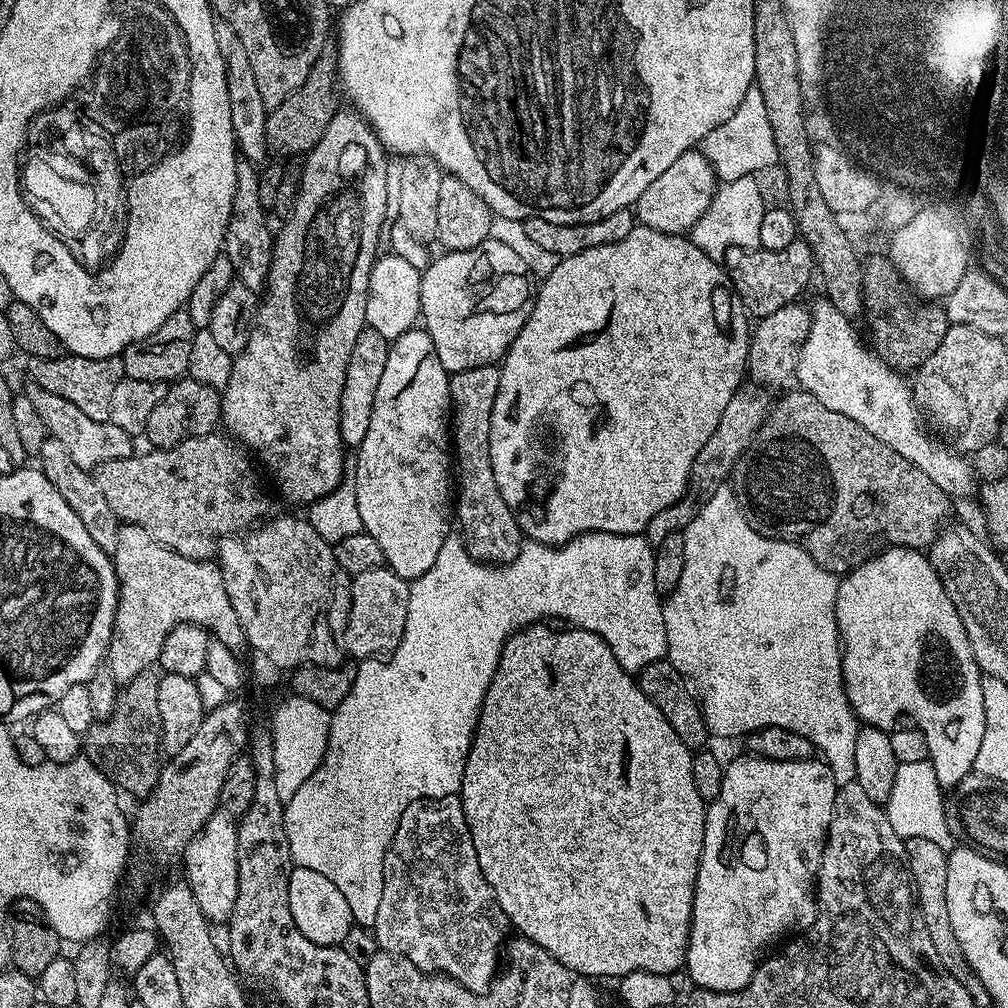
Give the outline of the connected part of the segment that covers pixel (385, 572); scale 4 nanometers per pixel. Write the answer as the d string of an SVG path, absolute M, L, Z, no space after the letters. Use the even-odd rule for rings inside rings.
M385 566L362 570L362 574L351 577L351 582L350 610L344 631L345 653L356 662L391 656L398 642L402 642L402 634L406 630L406 610L410 606L409 581L398 578L398 574Z

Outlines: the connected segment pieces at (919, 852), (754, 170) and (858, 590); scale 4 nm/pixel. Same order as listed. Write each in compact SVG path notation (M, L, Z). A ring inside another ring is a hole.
M908 836L904 840L904 849L908 859L908 868L912 871L912 886L916 890L916 904L920 907L922 922L926 922L926 930L934 942L934 950L940 959L939 967L950 973L970 994L970 998L978 1006L989 1003L988 991L982 986L980 979L972 973L972 967L962 954L962 946L958 946L958 937L950 926L950 910L946 906L946 862L948 852L939 844L939 839L930 836Z
M753 86L746 98L742 98L738 110L734 110L734 114L730 114L730 118L726 118L722 126L716 127L702 141L702 151L712 164L717 179L728 183L736 178L760 174L760 171L772 166L774 168L779 163L779 156L777 143L770 131L772 126L766 112L766 102L760 89Z
M888 548L872 556L862 566L847 573L838 583L836 595L836 621L840 631L840 647L842 649L842 674L846 686L846 698L854 710L857 721L870 728L892 730L897 727L899 716L909 716L911 723L926 734L928 743L928 760L934 780L941 789L955 788L962 778L973 775L978 750L982 750L982 734L986 734L986 710L982 706L982 673L974 662L974 650L970 650L970 638L966 638L966 626L962 626L962 618L958 618L958 610L954 610L954 602L950 602L950 594L942 586L942 578L934 570L923 551L914 548Z

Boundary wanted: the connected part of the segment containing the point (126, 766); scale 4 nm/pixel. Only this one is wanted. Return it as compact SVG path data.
M149 670L123 685L111 714L93 724L82 740L86 758L121 793L143 798L154 790L162 767L160 719L158 718L158 682L160 676Z

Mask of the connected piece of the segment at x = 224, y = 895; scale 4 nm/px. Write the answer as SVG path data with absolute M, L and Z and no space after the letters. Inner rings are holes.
M217 810L198 830L198 834L184 847L184 875L189 890L197 899L202 914L209 922L226 922L234 910L234 898L238 892L238 834L237 821L223 810Z

